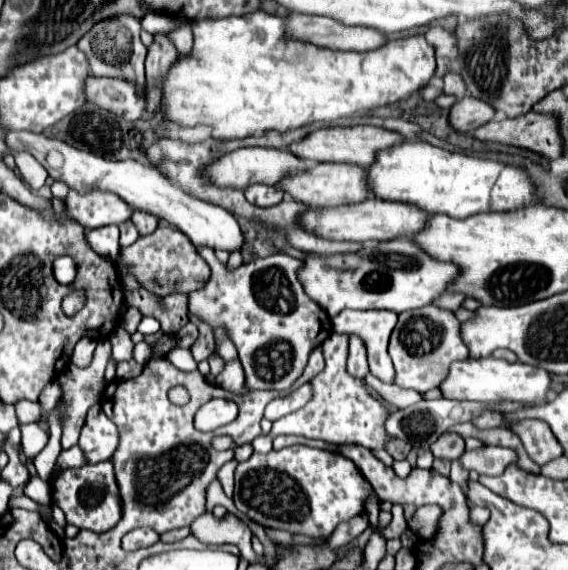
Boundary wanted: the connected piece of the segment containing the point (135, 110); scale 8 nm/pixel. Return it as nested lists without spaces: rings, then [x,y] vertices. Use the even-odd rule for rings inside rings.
[[[89,78],[85,82],[87,102],[97,104],[125,120],[137,120],[145,116],[145,98],[139,98],[133,84],[111,78]]]

